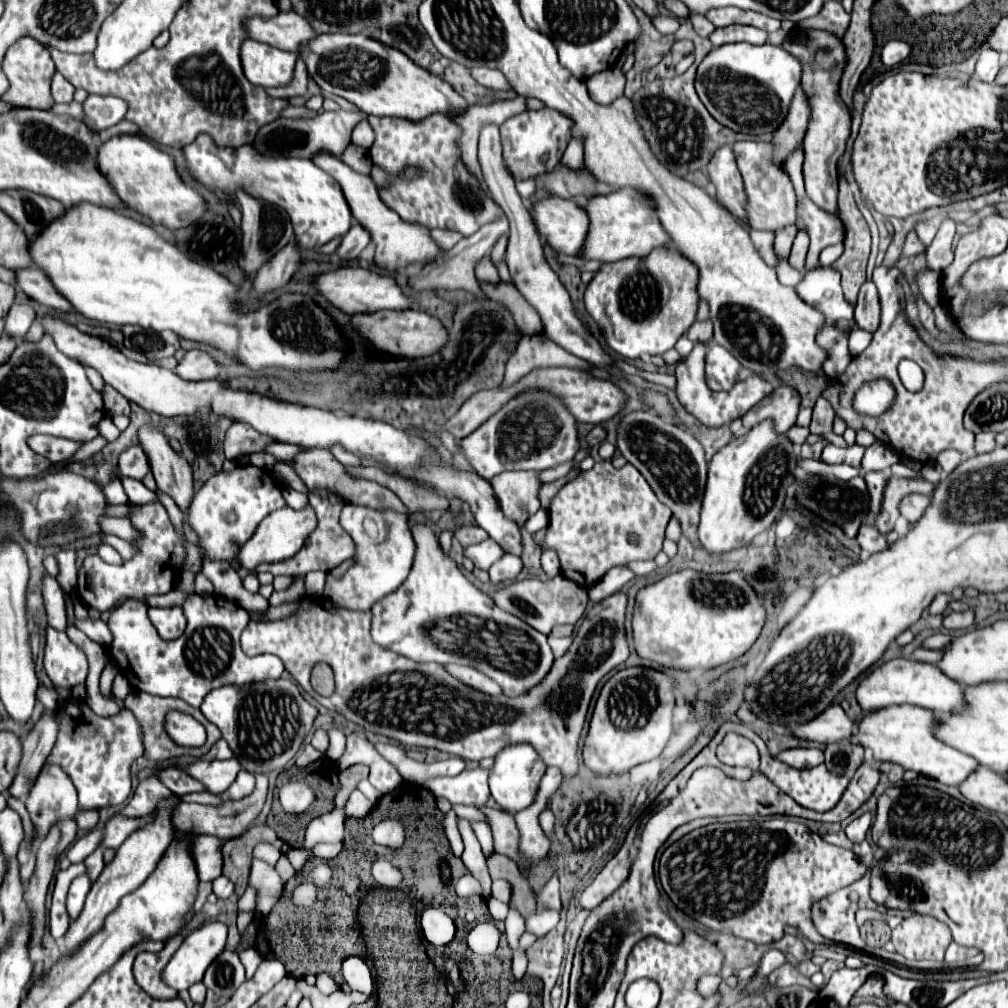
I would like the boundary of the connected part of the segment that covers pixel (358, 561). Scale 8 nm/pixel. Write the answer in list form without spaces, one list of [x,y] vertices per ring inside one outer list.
[[[347,504],[341,514],[341,526],[355,542],[355,564],[337,578],[337,584],[327,584],[325,598],[337,608],[367,612],[377,600],[397,590],[411,570],[415,542],[409,530],[409,516],[393,510],[371,510],[367,506]]]

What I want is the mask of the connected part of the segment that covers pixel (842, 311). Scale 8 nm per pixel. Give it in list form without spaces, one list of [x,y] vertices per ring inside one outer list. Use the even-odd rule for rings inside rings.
[[[819,266],[819,268],[807,270],[799,286],[795,286],[795,290],[803,302],[823,312],[831,324],[841,318],[847,318],[847,320],[853,318],[853,306],[843,298],[843,292],[841,292],[839,272],[831,266],[829,268]]]

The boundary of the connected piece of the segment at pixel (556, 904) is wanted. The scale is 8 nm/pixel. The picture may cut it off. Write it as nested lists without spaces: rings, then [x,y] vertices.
[[[553,876],[553,878],[549,880],[547,888],[539,894],[537,900],[541,900],[541,906],[547,906],[547,908],[557,910],[557,912],[561,910],[561,900],[559,900],[559,882],[557,882],[557,876]]]

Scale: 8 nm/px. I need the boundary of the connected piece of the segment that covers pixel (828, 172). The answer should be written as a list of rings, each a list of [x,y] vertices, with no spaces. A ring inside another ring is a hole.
[[[805,30],[783,44],[803,64],[803,88],[811,104],[811,124],[805,136],[803,178],[807,196],[829,214],[839,214],[837,208],[837,162],[845,152],[845,142],[851,132],[851,114],[839,96],[839,80],[845,62],[845,48],[839,38],[821,30]]]

